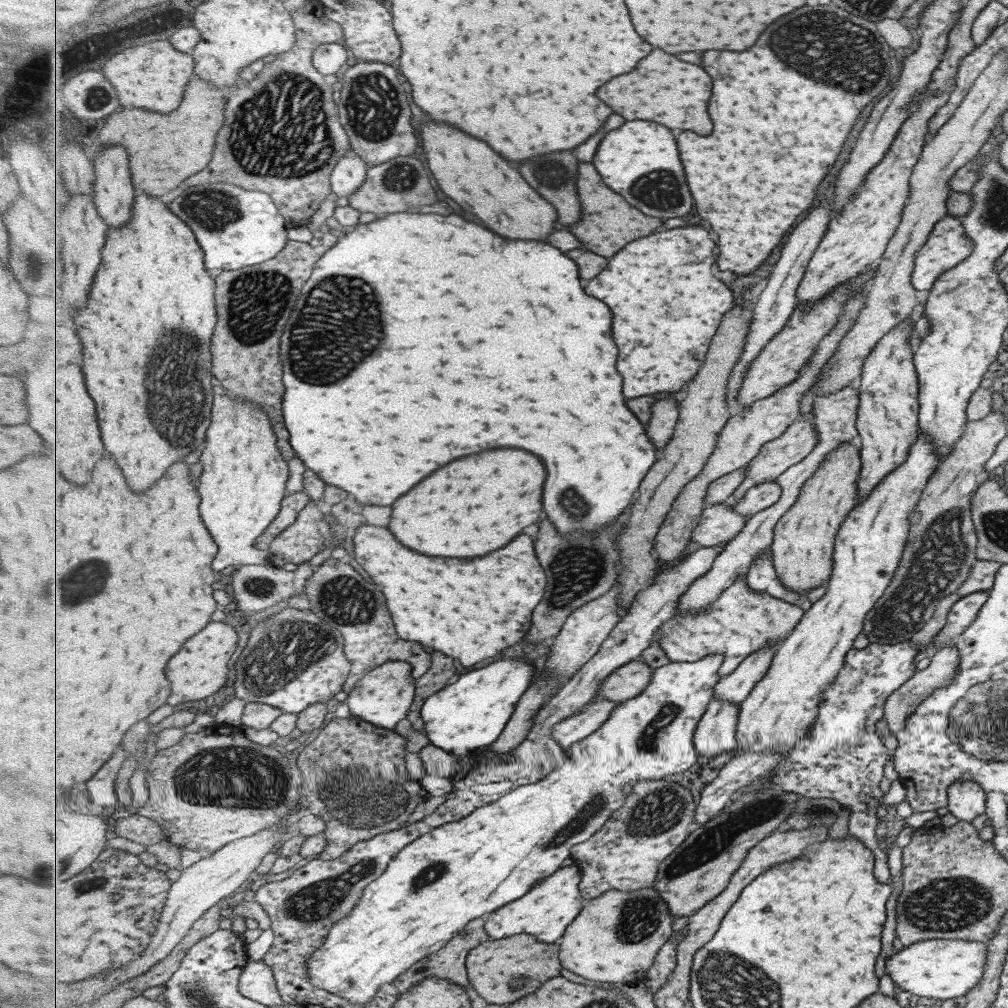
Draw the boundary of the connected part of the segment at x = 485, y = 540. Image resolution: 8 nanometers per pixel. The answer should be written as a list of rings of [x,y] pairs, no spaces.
[[[487,450],[469,458],[461,458],[431,474],[417,490],[411,490],[401,502],[397,502],[397,510],[393,508],[393,520],[389,528],[405,546],[429,556],[445,556],[445,558],[477,558],[487,556],[495,550],[505,548],[513,542],[515,536],[523,532],[529,524],[535,524],[543,512],[543,484],[547,480],[547,470],[543,462],[525,452],[525,450]]]

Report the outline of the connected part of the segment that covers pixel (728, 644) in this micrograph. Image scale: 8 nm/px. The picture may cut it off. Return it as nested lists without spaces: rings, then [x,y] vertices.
[[[739,576],[733,586],[729,586],[720,598],[713,604],[699,610],[699,612],[687,612],[687,614],[675,614],[667,622],[663,622],[659,626],[659,633],[655,636],[658,646],[665,652],[667,658],[675,662],[697,662],[701,658],[713,656],[713,654],[725,655],[723,668],[720,674],[733,674],[741,662],[745,662],[745,658],[749,655],[759,652],[761,648],[767,646],[779,646],[789,636],[796,626],[800,624],[801,619],[805,616],[805,610],[800,606],[793,605],[785,600],[774,598],[769,594],[758,594],[749,588],[746,576]]]

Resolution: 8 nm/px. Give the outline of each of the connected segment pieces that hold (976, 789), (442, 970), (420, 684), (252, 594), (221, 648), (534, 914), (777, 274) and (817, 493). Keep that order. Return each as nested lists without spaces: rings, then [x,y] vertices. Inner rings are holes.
[[[963,780],[949,784],[946,792],[946,801],[947,810],[959,821],[970,823],[976,816],[985,813],[984,792],[977,782]]]
[[[473,920],[461,934],[463,938],[455,938],[448,945],[445,945],[440,952],[429,954],[428,957],[422,958],[416,962],[409,970],[397,977],[392,982],[397,989],[398,995],[411,989],[417,984],[421,984],[425,978],[429,976],[439,976],[439,978],[447,978],[453,980],[461,986],[465,986],[465,990],[471,990],[471,980],[467,978],[467,968],[465,968],[465,958],[467,954],[481,946],[483,942],[491,940],[489,934],[485,932],[485,920]],[[471,932],[471,938],[467,936]]]
[[[435,652],[429,672],[425,673],[425,676],[416,679],[417,694],[413,706],[411,706],[408,719],[413,723],[413,727],[417,731],[423,731],[425,728],[425,723],[422,719],[423,715],[421,715],[423,704],[430,696],[443,690],[451,682],[451,678],[455,676],[455,672],[457,672],[455,660],[445,656],[443,652]]]
[[[271,561],[263,565],[243,565],[236,568],[232,574],[233,598],[237,609],[248,616],[255,616],[265,610],[273,610],[273,606],[281,606],[281,602],[289,602],[289,598],[305,593],[308,580],[316,572],[309,562],[298,566],[297,569],[283,570],[278,568],[279,562]]]
[[[221,621],[211,622],[197,638],[191,638],[185,644],[185,650],[169,662],[169,680],[173,682],[173,696],[171,696],[171,706],[191,702],[192,700],[203,700],[209,696],[215,696],[221,692],[221,688],[229,680],[229,662],[233,654],[239,648],[239,634],[235,628]]]
[[[575,864],[561,868],[557,874],[541,882],[531,894],[513,902],[513,906],[505,906],[505,910],[497,910],[497,914],[491,914],[487,920],[487,932],[495,940],[525,932],[533,934],[539,942],[557,942],[567,932],[569,924],[580,916],[585,906],[586,898],[580,891],[582,878],[583,874]]]
[[[829,196],[821,198],[821,204],[827,204],[827,206],[815,206],[811,210],[811,214],[799,224],[799,230],[795,228],[793,234],[789,236],[787,242],[791,242],[791,244],[785,244],[785,252],[781,252],[777,263],[769,274],[768,283],[761,291],[752,310],[752,324],[748,333],[747,346],[745,346],[744,354],[741,354],[740,364],[737,364],[731,377],[731,383],[728,386],[729,406],[732,407],[734,412],[742,408],[741,401],[737,396],[741,393],[746,378],[745,374],[749,372],[751,364],[757,358],[760,358],[765,346],[768,346],[769,342],[772,342],[773,338],[785,329],[786,324],[789,323],[798,306],[797,290],[805,276],[805,272],[807,272],[807,266],[809,266],[809,262],[813,258],[813,252],[815,252],[821,237],[825,234],[833,214],[833,208],[829,204]]]
[[[849,442],[826,457],[820,468],[805,482],[799,500],[789,512],[779,520],[774,530],[772,544],[773,562],[781,582],[797,594],[805,594],[828,581],[835,564],[835,540],[840,525],[856,504],[858,480],[860,476],[860,456]]]

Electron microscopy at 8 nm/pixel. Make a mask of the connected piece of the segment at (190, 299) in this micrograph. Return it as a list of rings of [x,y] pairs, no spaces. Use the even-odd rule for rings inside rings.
[[[145,194],[145,196],[137,198],[137,210],[135,210],[133,220],[129,222],[129,226],[109,230],[109,242],[105,246],[103,264],[101,264],[101,268],[97,272],[97,280],[93,284],[89,308],[75,316],[75,320],[79,324],[79,336],[85,344],[86,383],[89,382],[89,392],[93,394],[93,398],[97,402],[97,412],[101,418],[101,432],[105,438],[105,446],[117,458],[117,464],[121,466],[121,470],[125,470],[125,478],[129,478],[129,486],[133,486],[133,490],[137,490],[137,492],[147,492],[155,482],[159,482],[167,474],[167,470],[175,462],[183,460],[185,456],[189,456],[191,452],[195,452],[199,448],[201,450],[205,448],[207,428],[211,424],[213,392],[215,392],[216,385],[213,372],[211,372],[211,368],[213,368],[213,364],[211,364],[211,360],[213,360],[211,338],[213,338],[213,332],[217,326],[215,286],[216,278],[211,278],[211,274],[207,272],[204,247],[200,245],[192,227],[189,228],[181,218],[177,218],[161,200]]]

